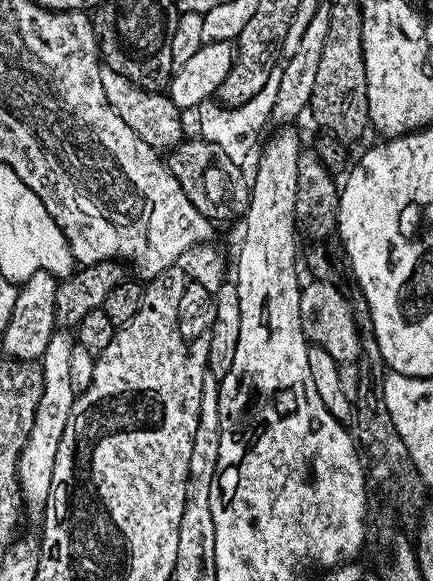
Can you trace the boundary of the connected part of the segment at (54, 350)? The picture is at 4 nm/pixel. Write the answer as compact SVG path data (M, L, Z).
M56 330L41 360L43 369L41 401L37 401L33 429L29 429L29 437L21 449L19 458L19 491L23 495L26 514L35 517L42 516L47 504L53 481L53 465L57 461L57 449L61 445L61 433L65 433L65 425L69 425L69 413L75 404L76 394L69 381L69 359L76 344L70 330Z

